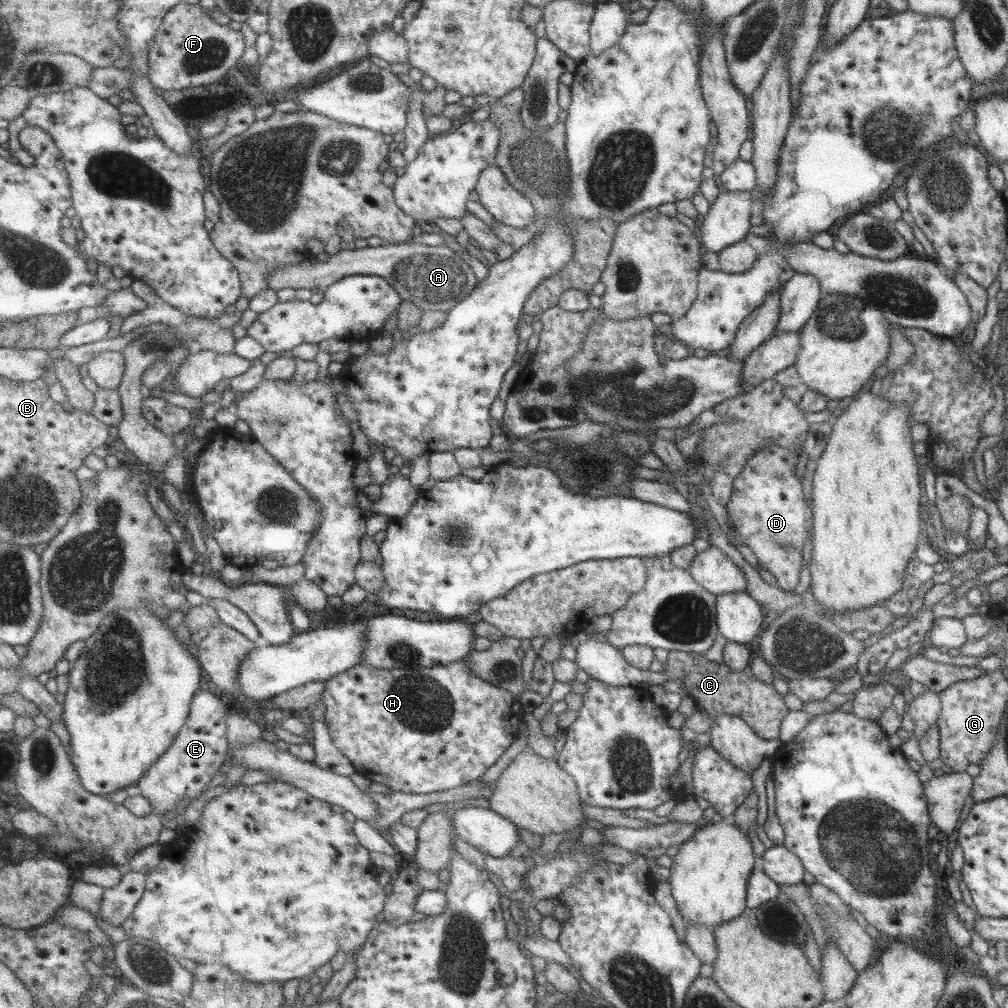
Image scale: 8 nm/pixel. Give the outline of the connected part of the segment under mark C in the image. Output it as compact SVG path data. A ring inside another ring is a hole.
M669 650L667 654L667 660L664 663L664 674L666 674L666 680L680 680L682 682L682 694L681 698L686 696L690 698L695 706L702 708L703 712L713 721L721 714L735 714L737 715L747 726L751 727L751 730L762 738L763 740L775 740L779 736L780 724L782 718L788 713L787 707L783 703L781 695L773 689L771 684L763 684L760 680L757 680L749 666L742 668L740 671L733 670L727 665L709 661L702 657L701 654L695 652L681 652L679 650Z

